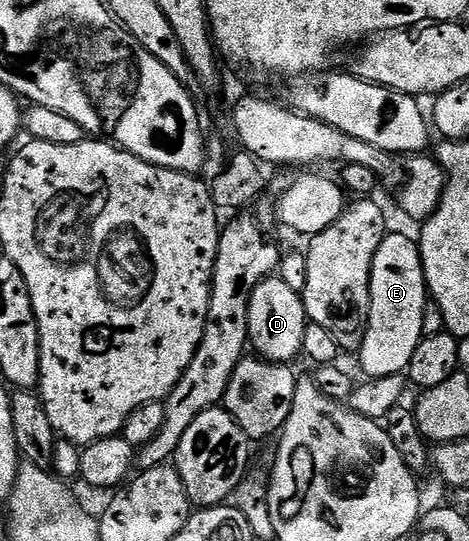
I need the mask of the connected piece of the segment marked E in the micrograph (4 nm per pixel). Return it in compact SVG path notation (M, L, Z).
M386 233L379 244L379 252L375 252L375 260L371 264L371 304L369 319L364 334L360 335L361 370L366 379L382 378L392 374L405 374L411 364L411 356L415 356L415 348L419 348L422 338L427 333L425 327L425 305L430 305L429 287L425 285L421 247L405 234Z

